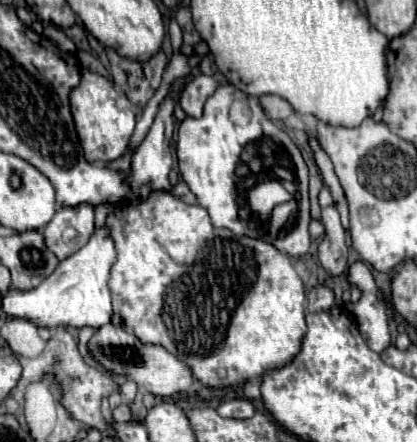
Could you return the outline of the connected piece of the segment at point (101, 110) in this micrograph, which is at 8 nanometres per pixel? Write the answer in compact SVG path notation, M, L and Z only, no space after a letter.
M83 71L81 83L71 91L71 111L79 133L85 157L93 161L115 161L125 155L131 135L135 131L135 113L131 101L121 91L115 91L113 83L97 73Z

